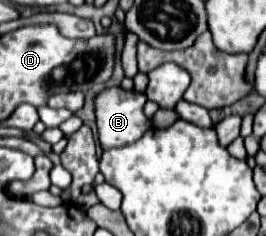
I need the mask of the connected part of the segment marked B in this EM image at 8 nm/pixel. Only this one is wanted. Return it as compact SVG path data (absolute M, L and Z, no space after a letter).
M110 87L100 91L94 97L94 113L96 113L96 125L98 125L98 143L102 149L112 149L112 147L124 147L134 141L138 141L150 127L152 121L144 115L142 107L146 103L144 93L136 91L126 91L122 87Z

